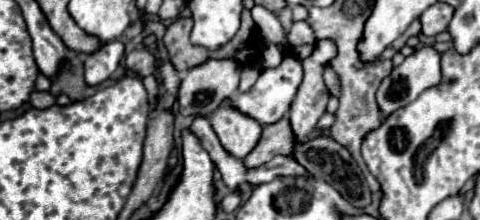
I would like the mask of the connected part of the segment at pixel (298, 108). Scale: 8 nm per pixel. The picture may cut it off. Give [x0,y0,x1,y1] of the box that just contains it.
[289,39,337,141]

